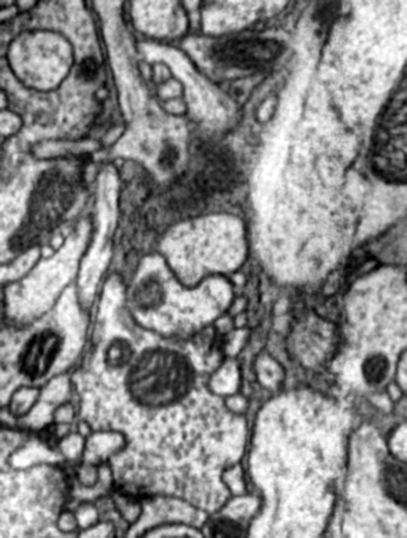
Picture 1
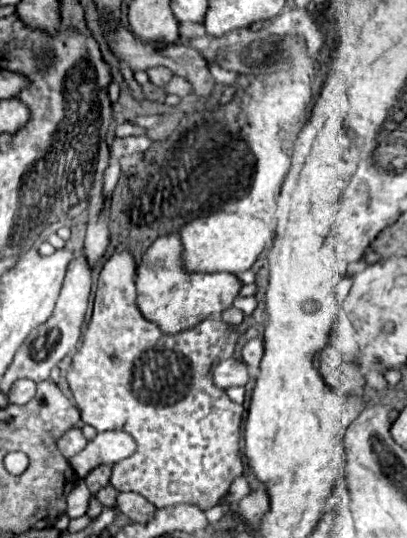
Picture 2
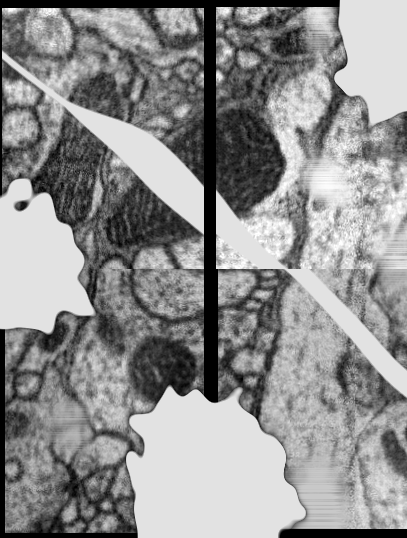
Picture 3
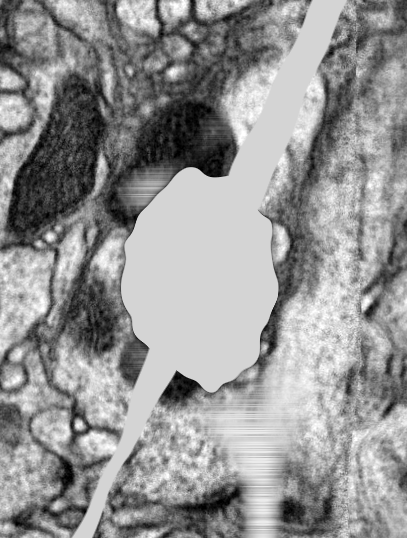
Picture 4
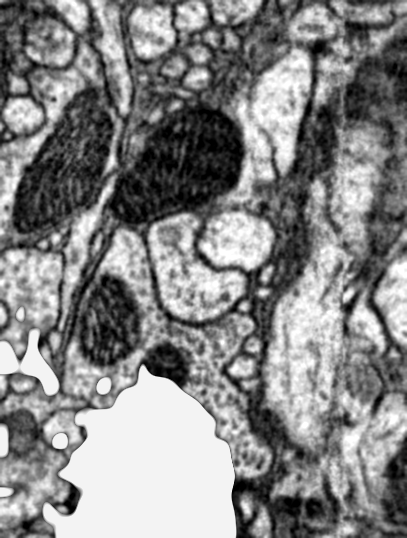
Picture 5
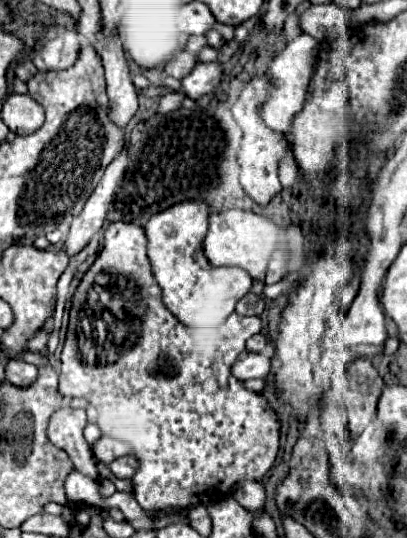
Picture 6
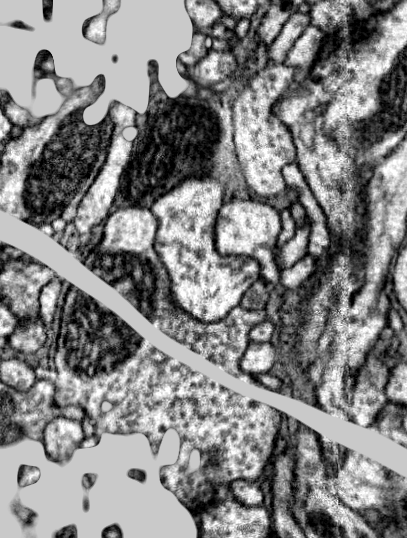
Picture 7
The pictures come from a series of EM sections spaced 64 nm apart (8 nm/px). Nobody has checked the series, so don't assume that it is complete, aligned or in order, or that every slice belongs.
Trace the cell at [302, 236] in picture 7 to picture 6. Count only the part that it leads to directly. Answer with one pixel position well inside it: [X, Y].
[278, 267]

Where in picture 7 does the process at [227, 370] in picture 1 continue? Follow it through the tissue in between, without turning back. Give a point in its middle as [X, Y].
[260, 358]

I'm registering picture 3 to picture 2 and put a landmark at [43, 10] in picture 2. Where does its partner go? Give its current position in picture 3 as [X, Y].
[50, 16]

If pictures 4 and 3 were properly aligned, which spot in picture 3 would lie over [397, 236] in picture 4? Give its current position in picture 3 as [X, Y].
[404, 220]

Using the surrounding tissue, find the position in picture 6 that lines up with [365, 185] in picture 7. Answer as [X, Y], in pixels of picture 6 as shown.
[361, 192]

